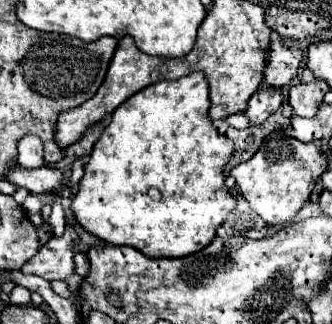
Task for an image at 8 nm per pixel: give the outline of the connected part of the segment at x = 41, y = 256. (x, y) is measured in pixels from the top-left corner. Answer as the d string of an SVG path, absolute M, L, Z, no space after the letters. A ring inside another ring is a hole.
M66 227L62 237L52 237L46 245L38 249L32 261L24 263L22 273L32 273L44 277L46 281L62 279L70 285L72 291L78 291L82 277L74 273L74 251L72 247L78 243L78 235L74 229Z

